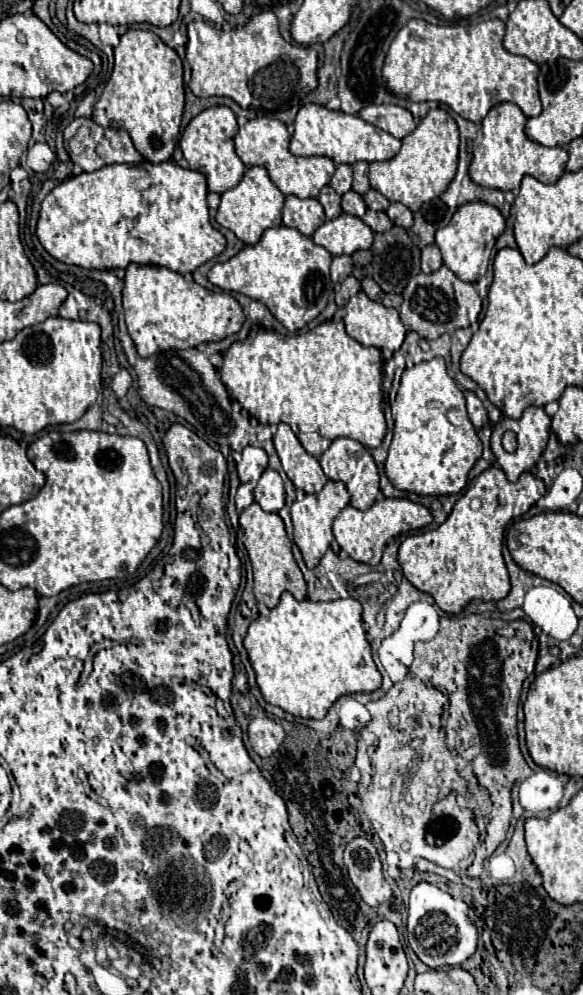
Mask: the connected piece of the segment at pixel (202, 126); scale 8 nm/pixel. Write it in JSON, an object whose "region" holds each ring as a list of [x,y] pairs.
{"region":[[[214,106],[200,112],[196,118],[192,118],[192,122],[182,132],[180,148],[184,152],[184,158],[188,160],[192,170],[202,172],[206,176],[210,192],[222,194],[234,188],[244,174],[244,164],[234,152],[236,132],[238,132],[238,122],[234,112],[228,106]]]}

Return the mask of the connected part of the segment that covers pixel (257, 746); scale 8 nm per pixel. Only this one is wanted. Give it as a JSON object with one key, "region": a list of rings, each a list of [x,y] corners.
{"region":[[[268,716],[252,718],[248,726],[248,740],[250,740],[252,750],[260,758],[270,758],[280,748],[284,740],[284,730],[278,722],[274,722]]]}

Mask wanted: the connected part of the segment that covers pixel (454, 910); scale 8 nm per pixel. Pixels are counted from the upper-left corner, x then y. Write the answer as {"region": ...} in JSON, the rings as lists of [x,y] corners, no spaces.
{"region":[[[420,882],[412,888],[408,904],[408,944],[426,966],[440,968],[464,964],[476,952],[476,940],[474,912],[468,904],[428,882]]]}

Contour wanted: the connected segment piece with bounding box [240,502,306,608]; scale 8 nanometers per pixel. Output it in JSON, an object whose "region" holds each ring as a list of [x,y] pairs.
{"region":[[[256,502],[250,504],[240,514],[240,526],[244,530],[244,546],[248,550],[252,568],[254,568],[254,596],[256,602],[266,604],[268,608],[278,606],[280,594],[290,592],[296,600],[306,598],[306,582],[302,572],[292,556],[292,540],[286,536],[284,522],[278,514],[264,512]]]}

